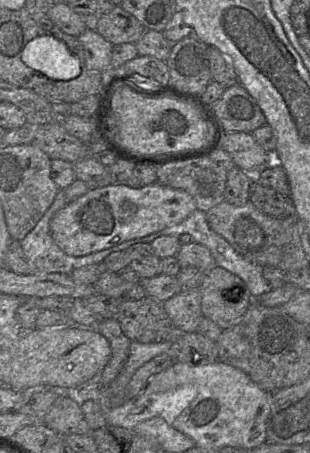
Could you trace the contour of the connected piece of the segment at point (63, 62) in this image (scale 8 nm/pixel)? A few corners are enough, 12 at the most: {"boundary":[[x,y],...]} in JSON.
{"boundary":[[51,36],[29,41],[21,59],[54,80],[74,79],[79,59]]}

